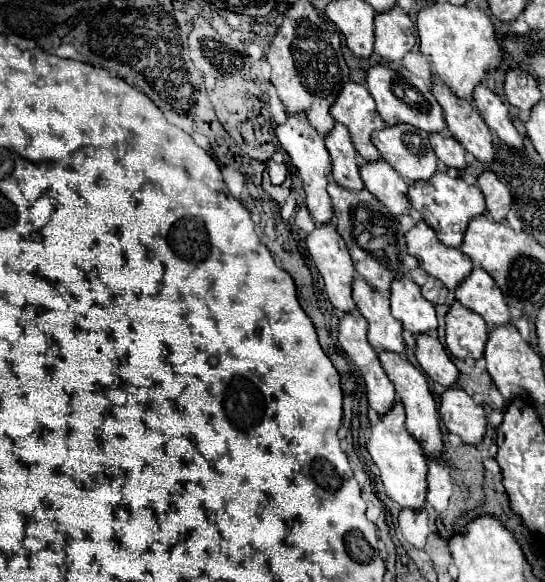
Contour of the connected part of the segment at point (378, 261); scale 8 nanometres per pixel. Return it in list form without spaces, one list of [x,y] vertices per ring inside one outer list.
[[[329,182],[327,192],[333,202],[337,232],[345,240],[355,270],[363,280],[367,280],[373,288],[385,292],[395,278],[407,276],[407,272],[417,266],[417,260],[411,258],[405,250],[403,228],[399,226],[395,216],[391,216],[391,212],[387,212],[387,208],[383,208],[383,204],[375,200],[375,196],[371,196],[371,192],[365,192],[365,188],[357,192],[347,190],[341,188],[337,182]]]

